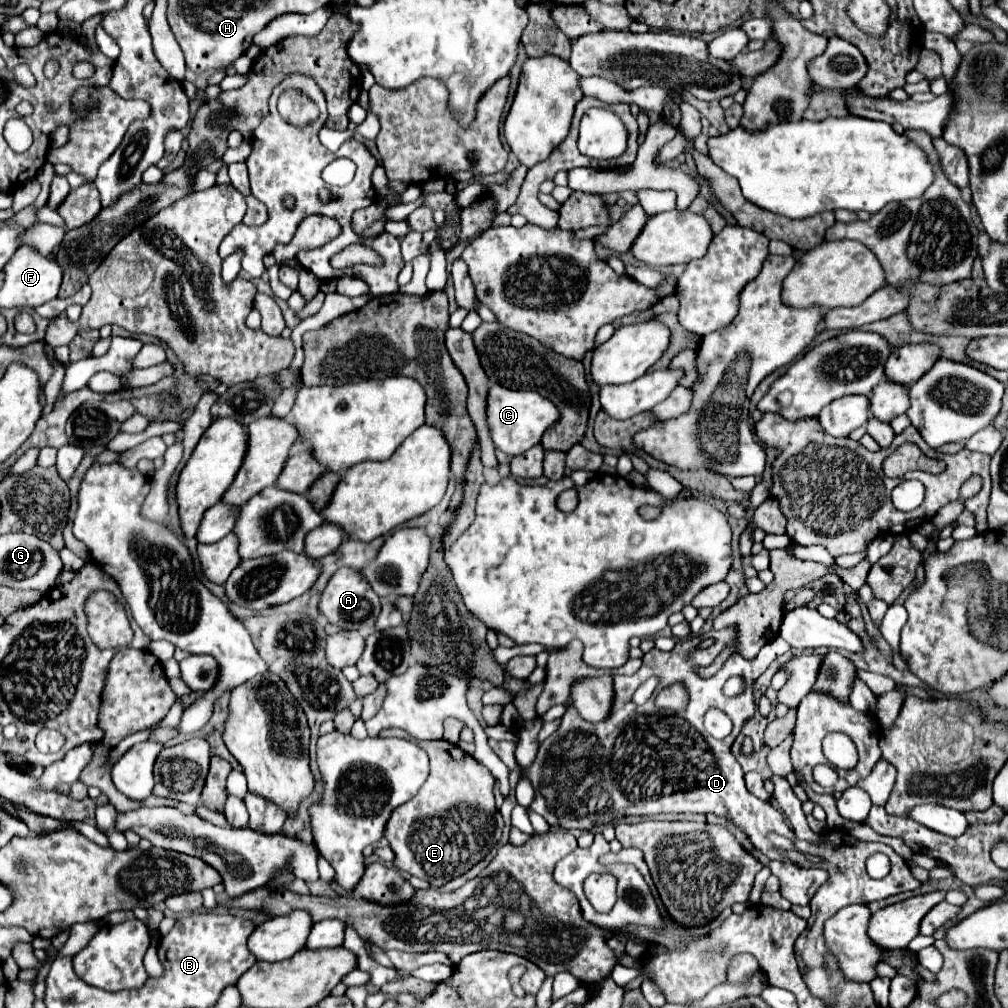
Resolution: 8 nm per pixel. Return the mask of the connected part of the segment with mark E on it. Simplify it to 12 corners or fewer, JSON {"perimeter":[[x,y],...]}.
{"perimeter":[[444,739],[393,810],[397,870],[433,888],[501,838],[495,778]]}

